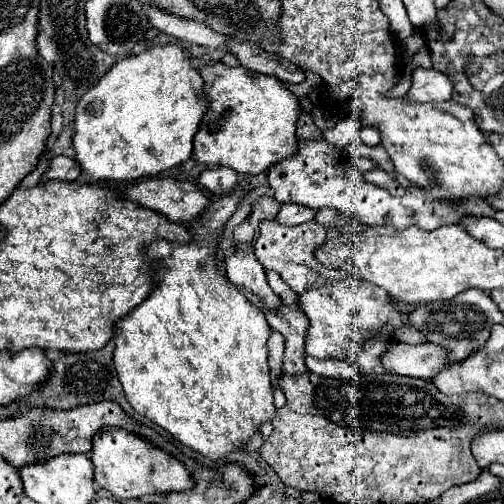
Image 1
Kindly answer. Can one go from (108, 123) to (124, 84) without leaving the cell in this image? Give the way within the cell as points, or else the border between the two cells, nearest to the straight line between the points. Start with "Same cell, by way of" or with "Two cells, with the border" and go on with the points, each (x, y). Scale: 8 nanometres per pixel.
Same cell, by way of (120, 93)

